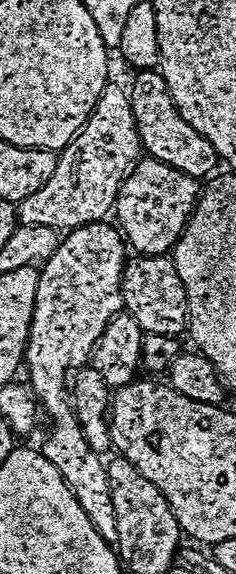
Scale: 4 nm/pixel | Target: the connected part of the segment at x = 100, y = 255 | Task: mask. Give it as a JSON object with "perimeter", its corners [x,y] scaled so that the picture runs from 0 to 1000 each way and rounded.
{"perimeter":[[[466,385],[381,387],[356,394],[331,394],[318,401],[288,401],[263,409],[250,430],[233,434],[178,458],[165,470],[165,493],[157,495],[157,509],[148,510],[148,528],[140,530],[140,551],[131,552],[131,570],[114,580],[114,608],[106,611],[106,652],[131,657],[123,672],[148,681],[148,692],[174,702],[178,713],[216,726],[216,751],[199,756],[199,765],[174,775],[174,787],[208,801],[208,808],[225,808],[225,815],[242,815],[242,822],[258,822],[258,829],[275,836],[284,848],[309,857],[309,864],[326,864],[326,878],[343,878],[343,885],[360,892],[360,899],[377,899],[377,906],[394,911],[394,920],[411,920],[411,927],[449,944],[483,948],[496,941],[496,899],[479,892],[479,864],[470,862],[470,845],[462,843],[462,822],[445,810],[441,800],[411,789],[394,787],[394,780],[377,780],[377,767],[360,767],[360,753],[343,753],[343,739],[326,732],[326,725],[301,709],[301,695],[275,674],[292,666],[292,653],[326,645],[352,643],[373,636],[386,611],[398,610],[411,592],[428,585],[428,578],[445,578],[445,571],[479,551],[496,551],[521,540],[521,510],[513,509],[508,488],[521,484],[521,465],[530,462],[530,448],[521,449],[521,429],[530,436],[530,415],[517,406],[483,392],[466,394]]]}

